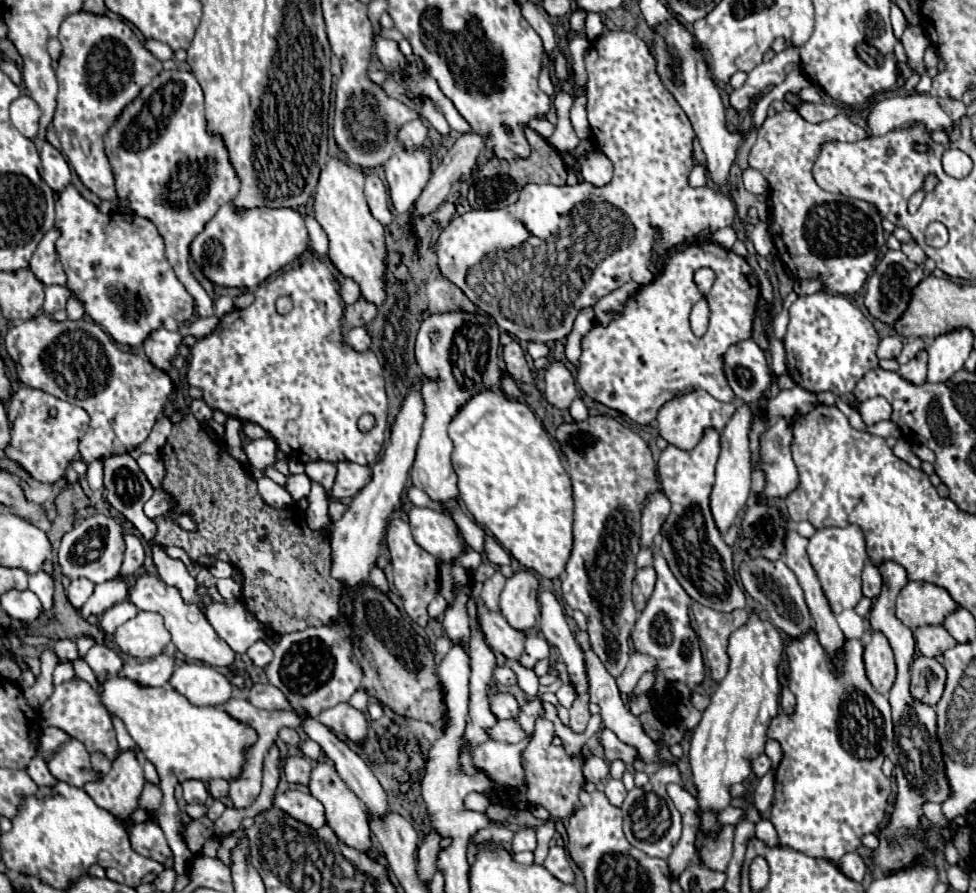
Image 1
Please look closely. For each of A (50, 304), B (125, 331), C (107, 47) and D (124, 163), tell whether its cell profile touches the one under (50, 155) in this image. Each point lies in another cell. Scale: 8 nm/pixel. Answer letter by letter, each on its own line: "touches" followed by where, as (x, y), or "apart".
A: apart
B: touches (63, 187)
C: touches (66, 160)
D: apart

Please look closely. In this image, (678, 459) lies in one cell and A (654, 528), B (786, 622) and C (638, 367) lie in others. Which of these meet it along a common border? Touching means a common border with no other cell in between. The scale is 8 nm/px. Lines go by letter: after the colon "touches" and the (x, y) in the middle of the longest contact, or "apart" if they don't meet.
A: touches (669, 509)
B: touches (741, 587)
C: apart

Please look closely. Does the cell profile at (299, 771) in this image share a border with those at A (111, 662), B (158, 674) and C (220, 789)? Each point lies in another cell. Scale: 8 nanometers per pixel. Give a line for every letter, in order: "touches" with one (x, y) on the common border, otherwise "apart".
A: apart
B: apart
C: apart

